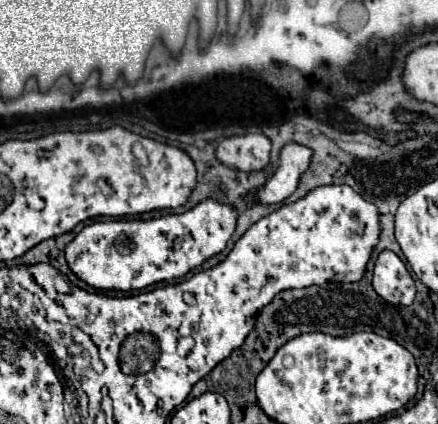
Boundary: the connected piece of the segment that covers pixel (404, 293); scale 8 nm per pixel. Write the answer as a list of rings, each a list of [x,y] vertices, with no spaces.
[[[383,251],[377,257],[373,271],[373,289],[391,305],[409,306],[415,299],[413,277],[393,251]]]

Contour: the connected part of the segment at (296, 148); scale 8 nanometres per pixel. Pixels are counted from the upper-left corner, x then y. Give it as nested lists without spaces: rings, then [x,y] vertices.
[[[289,143],[281,151],[281,161],[273,177],[267,181],[267,185],[259,191],[259,201],[261,203],[281,203],[287,199],[299,183],[301,173],[309,167],[311,161],[311,149],[299,145],[299,143]]]

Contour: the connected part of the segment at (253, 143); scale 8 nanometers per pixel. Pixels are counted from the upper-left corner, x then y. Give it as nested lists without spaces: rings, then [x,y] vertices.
[[[261,133],[235,135],[217,145],[217,159],[239,171],[261,171],[269,165],[271,141]]]

